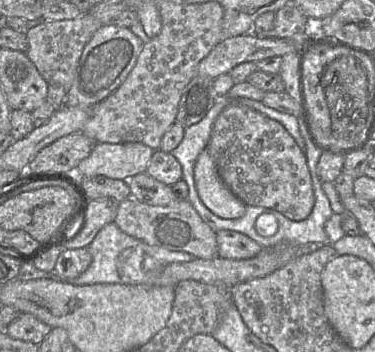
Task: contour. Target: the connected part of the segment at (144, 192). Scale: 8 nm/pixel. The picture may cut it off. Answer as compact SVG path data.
M143 172L123 180L129 187L131 196L138 201L153 206L164 206L177 199L171 186L154 179Z

